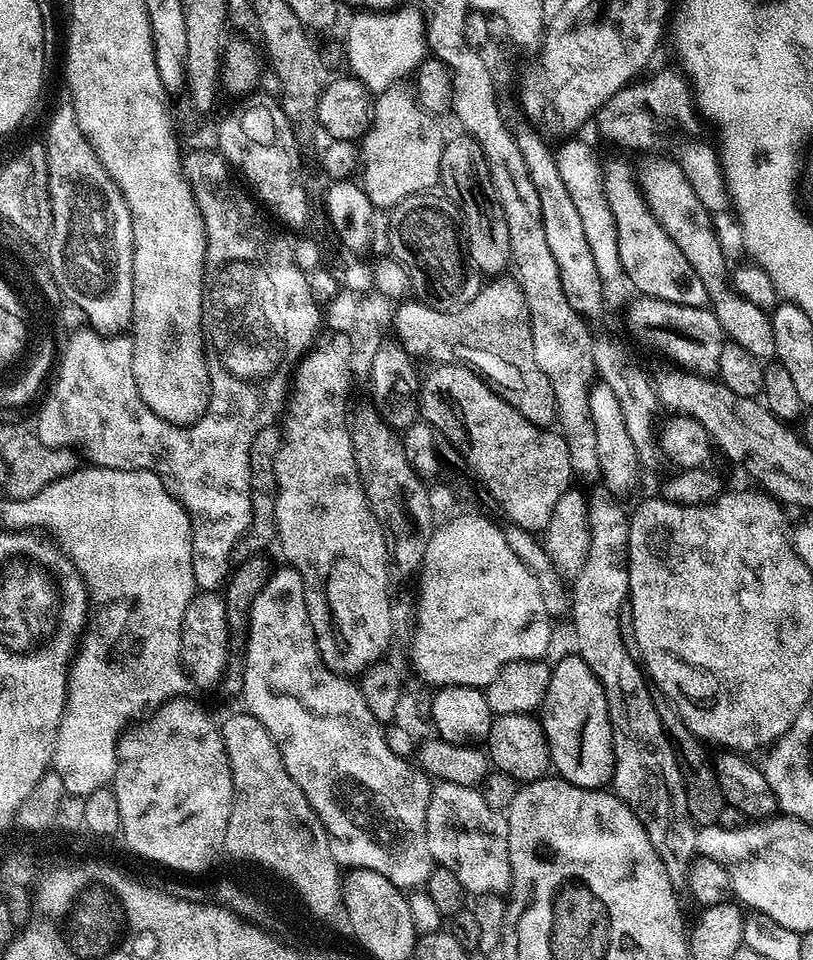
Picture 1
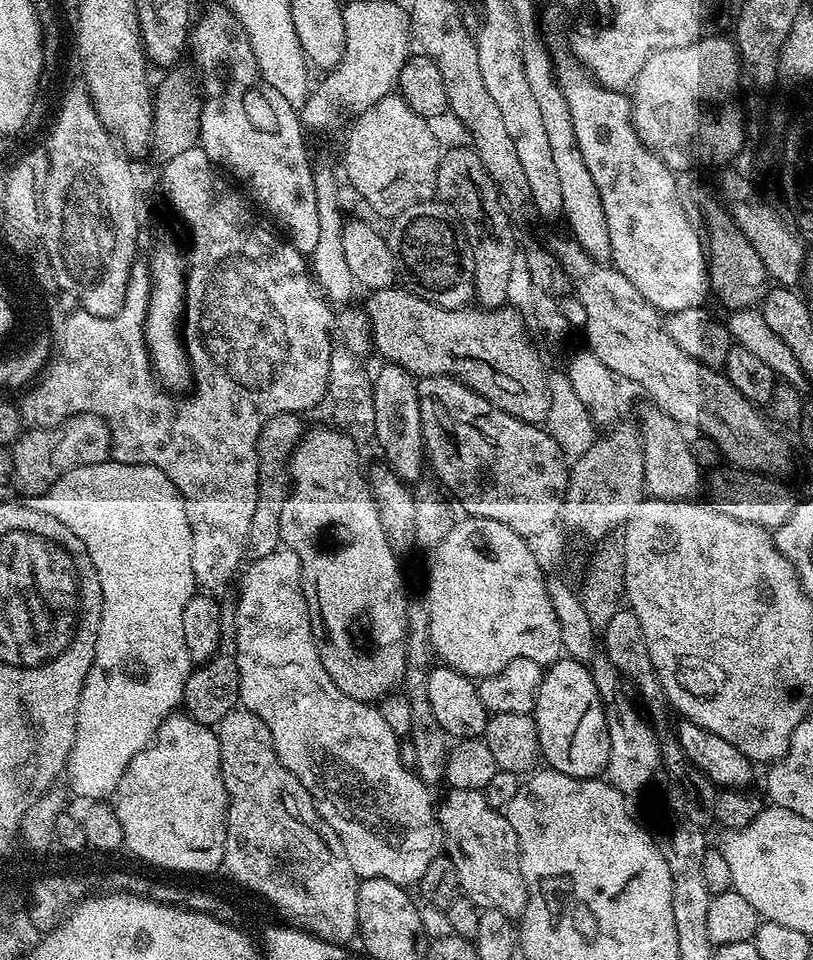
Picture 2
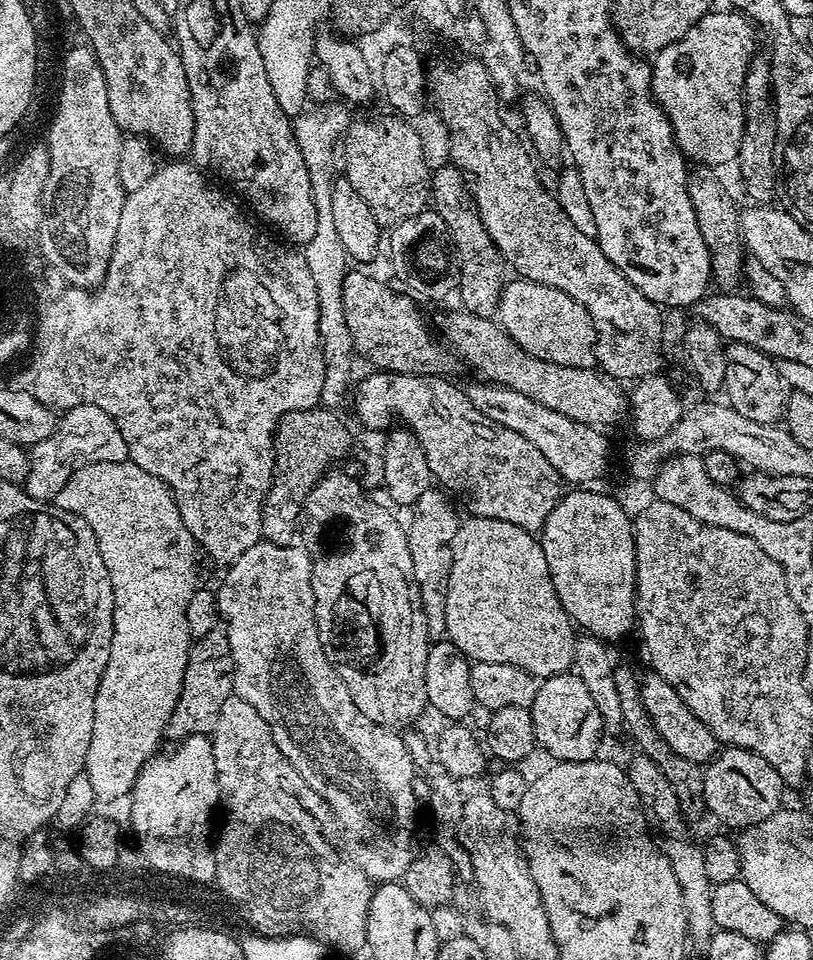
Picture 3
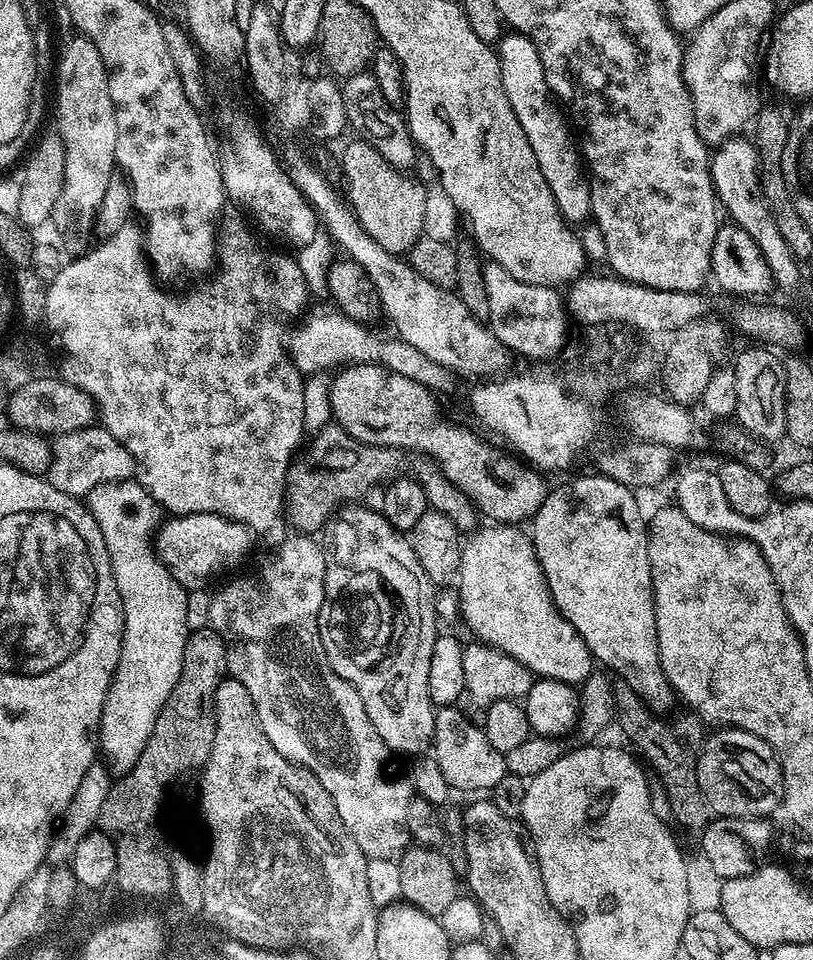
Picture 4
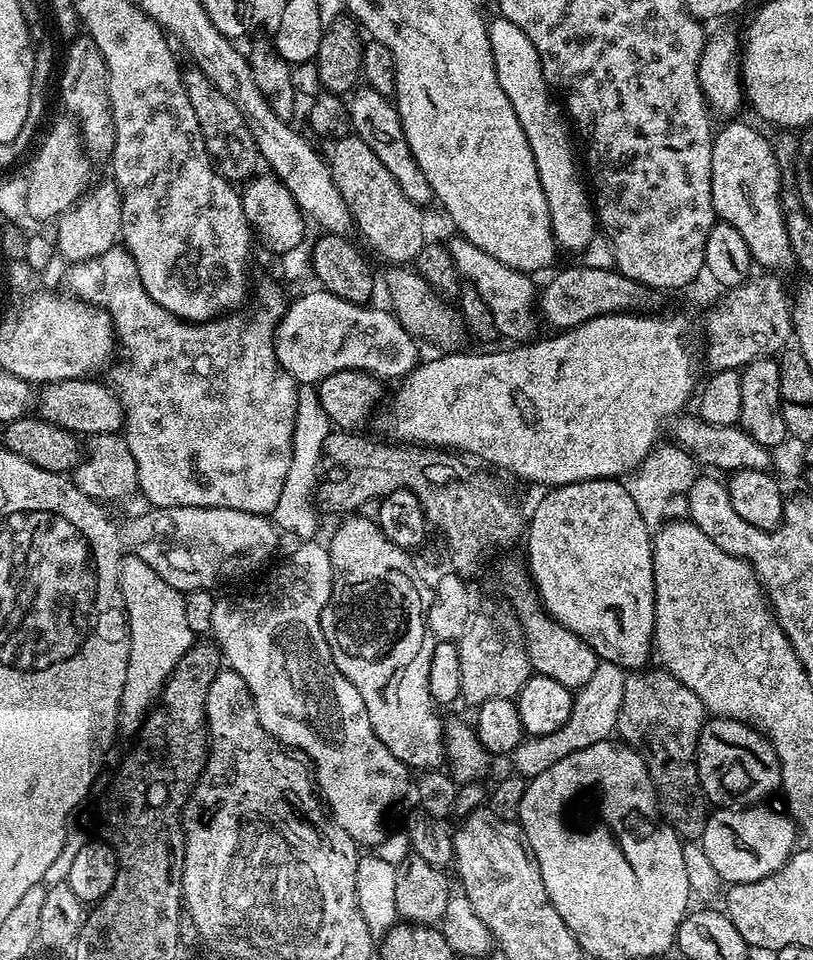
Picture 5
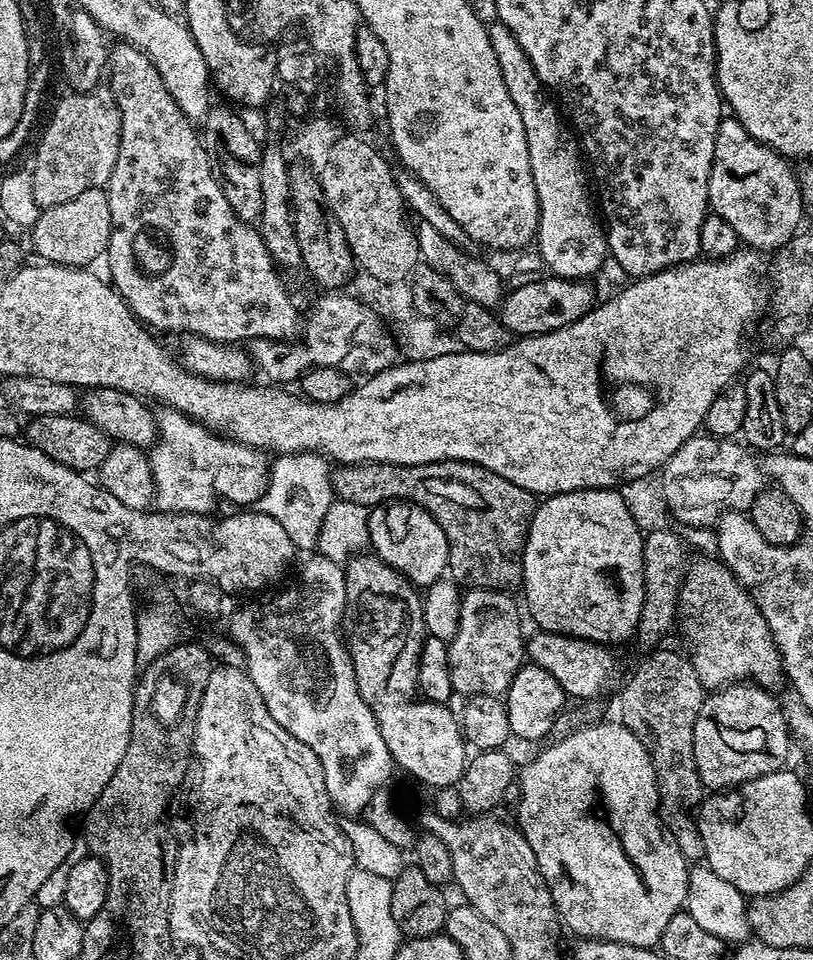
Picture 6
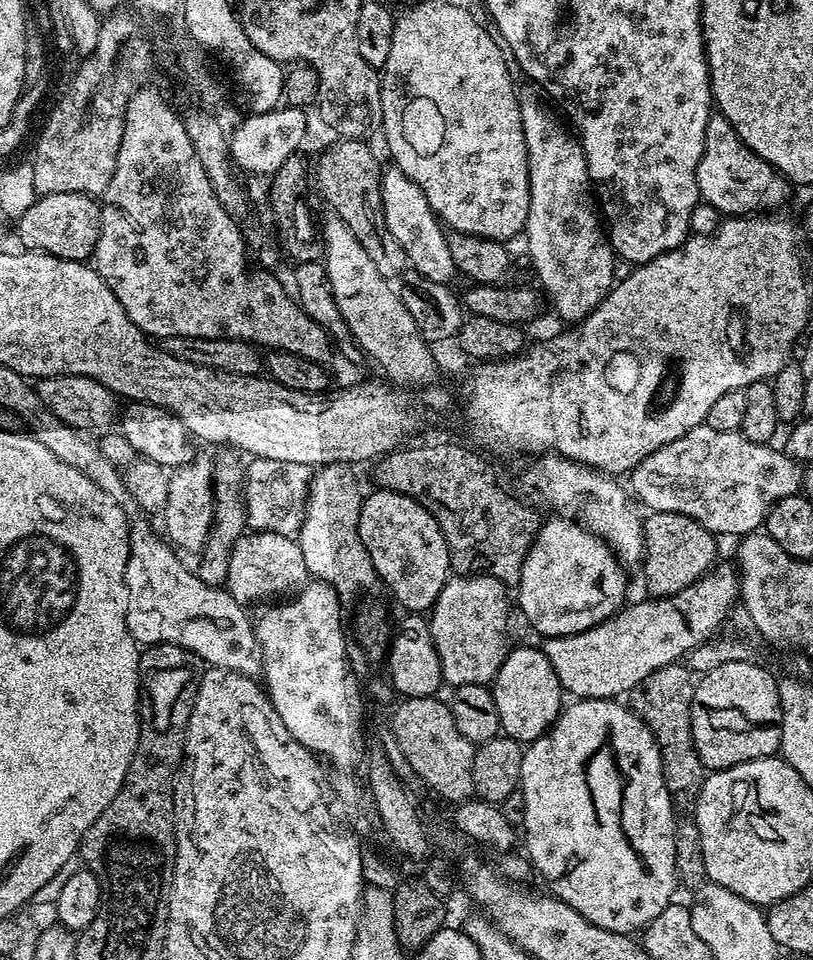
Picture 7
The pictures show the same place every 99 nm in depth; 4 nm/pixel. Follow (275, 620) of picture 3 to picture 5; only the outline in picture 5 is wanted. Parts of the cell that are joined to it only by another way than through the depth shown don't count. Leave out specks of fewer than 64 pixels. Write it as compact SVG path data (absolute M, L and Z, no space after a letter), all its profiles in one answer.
M316 542L297 543L300 545L261 584L254 585L249 592L236 592L233 596L224 597L221 595L214 606L210 636L216 647L220 649L223 663L231 671L242 674L242 682L246 682L246 686L254 698L254 706L258 710L258 722L262 722L265 730L276 740L279 740L285 748L295 750L310 765L316 784L324 787L324 791L327 793L326 797L322 799L323 803L330 802L332 804L332 813L330 813L332 819L342 826L342 830L346 830L346 834L351 835L357 845L371 844L371 846L377 846L386 837L384 815L387 814L388 807L407 788L409 791L410 780L408 784L408 775L410 775L410 769L407 764L404 764L398 758L394 758L394 754L390 754L390 750L386 750L386 746L382 746L378 734L374 734L374 726L370 726L370 714L366 714L366 702L362 702L362 694L358 694L358 690L354 690L350 678L346 678L346 674L342 674L342 670L338 670L330 646L326 646L326 634L322 634L322 610L328 605L332 597L332 563L330 562L327 547L323 543L312 543Z

